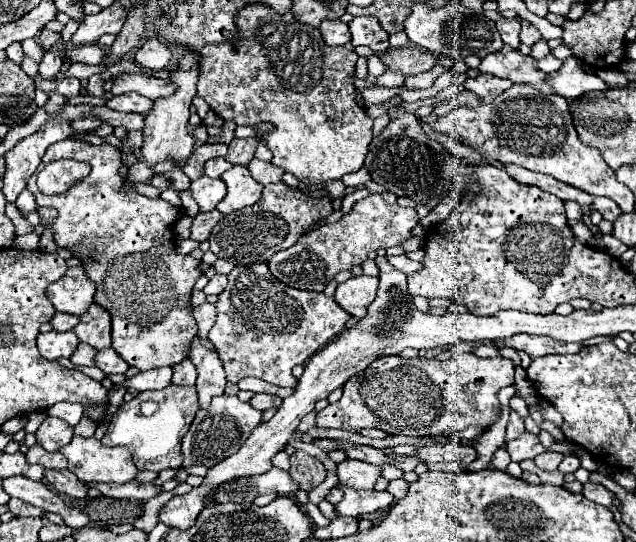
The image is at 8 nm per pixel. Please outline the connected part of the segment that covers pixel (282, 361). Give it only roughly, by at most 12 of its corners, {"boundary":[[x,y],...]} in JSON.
{"boundary":[[235,266],[209,330],[235,384],[293,366],[351,318],[323,292]]}

